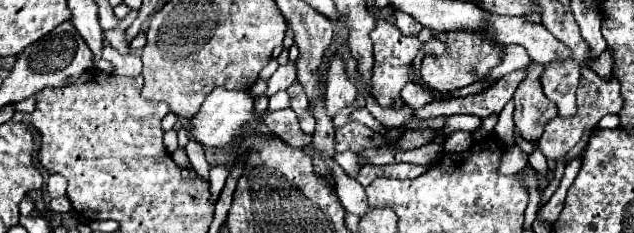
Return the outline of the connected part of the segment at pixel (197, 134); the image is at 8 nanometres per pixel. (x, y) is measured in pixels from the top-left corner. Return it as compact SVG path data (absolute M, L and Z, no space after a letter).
M217 87L191 121L191 137L205 147L229 147L241 137L241 133L245 133L245 127L253 117L255 99L247 91L229 91L225 87Z

